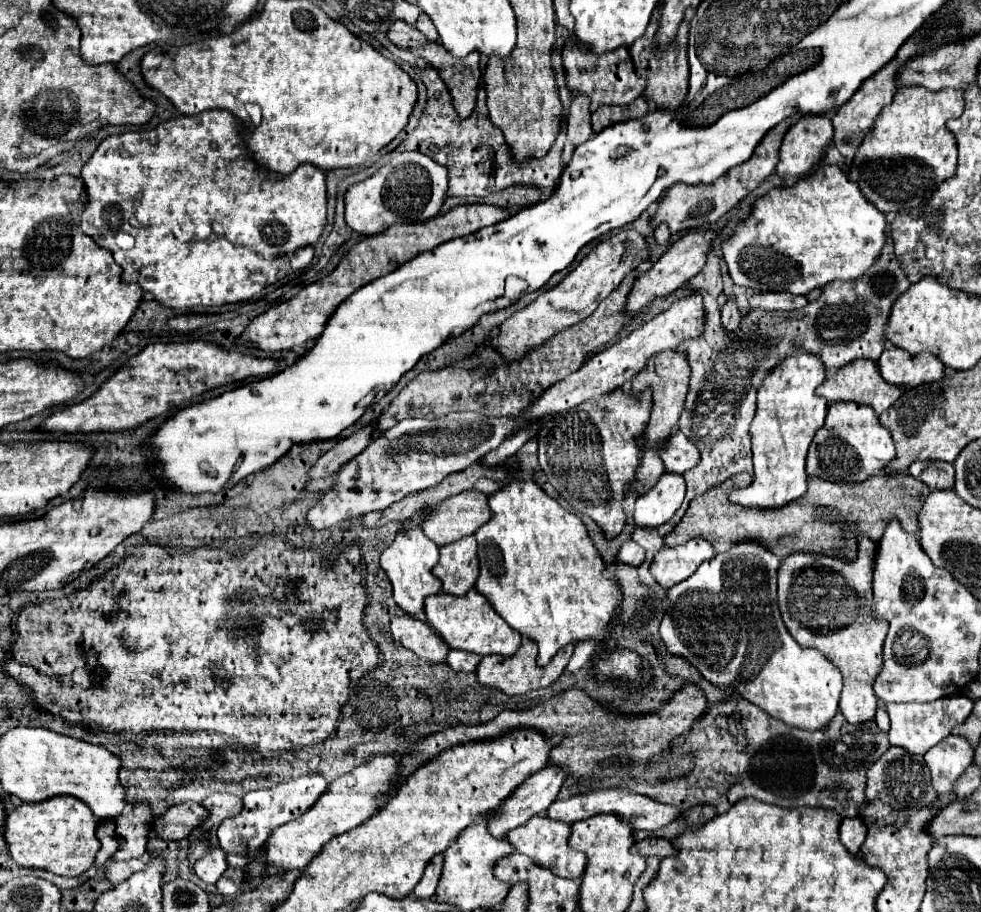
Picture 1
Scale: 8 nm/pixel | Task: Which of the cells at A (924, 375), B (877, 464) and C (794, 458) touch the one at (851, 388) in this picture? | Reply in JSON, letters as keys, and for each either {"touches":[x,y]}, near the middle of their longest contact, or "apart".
{"A":{"touches":[887,380]},"B":{"touches":[857,403]},"C":{"touches":[818,387]}}

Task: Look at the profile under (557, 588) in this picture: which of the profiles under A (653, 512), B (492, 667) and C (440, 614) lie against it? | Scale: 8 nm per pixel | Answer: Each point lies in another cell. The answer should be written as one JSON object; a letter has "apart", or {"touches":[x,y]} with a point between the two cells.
{"A":"apart","B":{"touches":[537,652]},"C":{"touches":[498,613]}}

